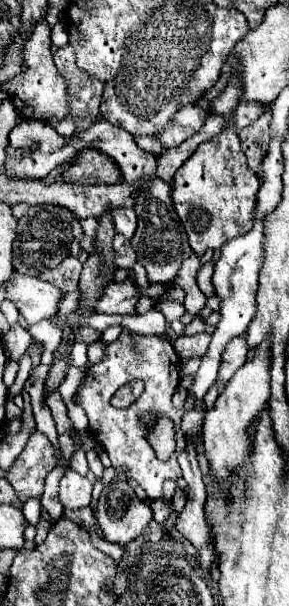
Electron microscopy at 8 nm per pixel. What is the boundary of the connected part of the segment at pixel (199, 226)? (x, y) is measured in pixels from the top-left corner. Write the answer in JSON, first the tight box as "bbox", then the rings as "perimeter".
{"bbox":[172,72,260,258],"perimeter":[[[232,72],[222,94],[218,94],[210,102],[210,114],[230,118],[226,120],[226,128],[208,142],[202,142],[196,148],[196,152],[180,166],[180,170],[172,180],[174,184],[172,198],[176,212],[188,234],[190,248],[200,258],[204,256],[206,250],[222,248],[228,240],[246,234],[246,230],[250,230],[252,226],[256,212],[256,194],[260,190],[260,180],[246,162],[246,156],[240,148],[238,132],[232,122],[240,94],[242,94],[242,78],[238,72],[236,74]]]}

